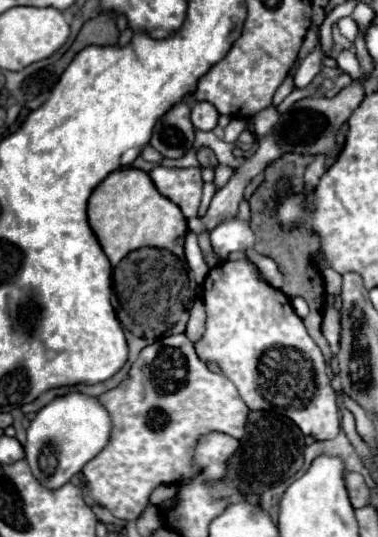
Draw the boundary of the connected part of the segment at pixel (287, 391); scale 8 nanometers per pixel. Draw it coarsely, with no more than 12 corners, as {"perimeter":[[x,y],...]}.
{"perimeter":[[247,261],[203,283],[215,361],[251,411],[341,431],[321,349]]}

